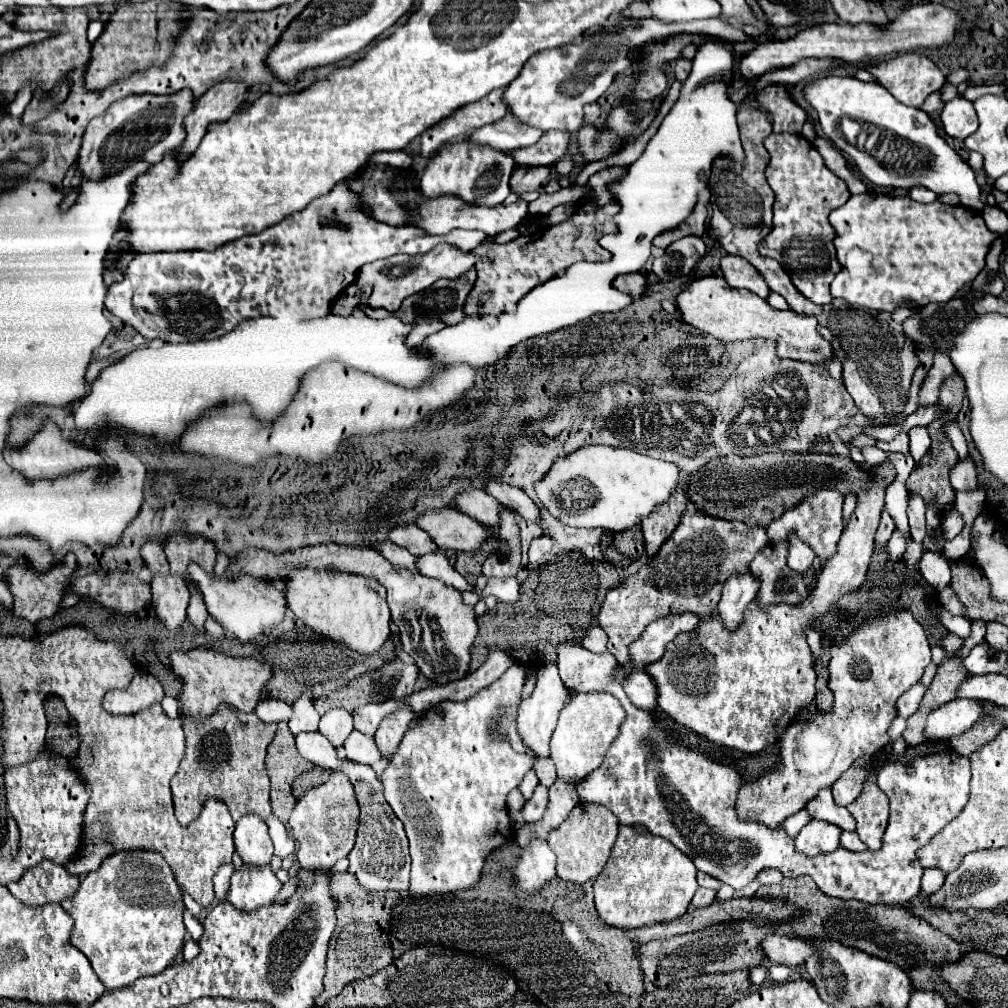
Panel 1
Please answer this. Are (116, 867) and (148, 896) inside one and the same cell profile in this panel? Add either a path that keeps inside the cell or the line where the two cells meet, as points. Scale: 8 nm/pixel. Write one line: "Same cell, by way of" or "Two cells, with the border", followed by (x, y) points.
Same cell, by way of (132, 883)

